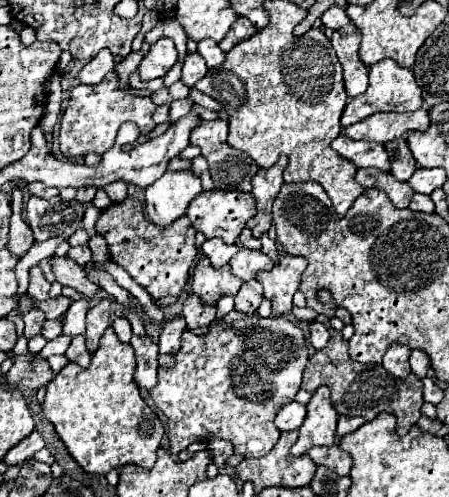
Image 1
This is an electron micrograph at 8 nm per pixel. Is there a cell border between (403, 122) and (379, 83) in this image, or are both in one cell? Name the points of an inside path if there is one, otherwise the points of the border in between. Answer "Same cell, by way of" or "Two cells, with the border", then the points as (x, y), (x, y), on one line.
Two cells, with the border (343, 128), (349, 128), (350, 125), (358, 124), (360, 121), (366, 120), (368, 117), (374, 116), (376, 113), (409, 113), (421, 109), (424, 105)

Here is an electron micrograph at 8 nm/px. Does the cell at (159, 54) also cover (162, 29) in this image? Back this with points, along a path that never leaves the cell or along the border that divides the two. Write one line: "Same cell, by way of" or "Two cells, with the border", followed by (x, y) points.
Two cells, with the border (151, 45), (153, 45), (159, 39), (164, 37), (172, 39), (172, 41), (175, 41), (175, 46), (179, 53), (180, 60)

